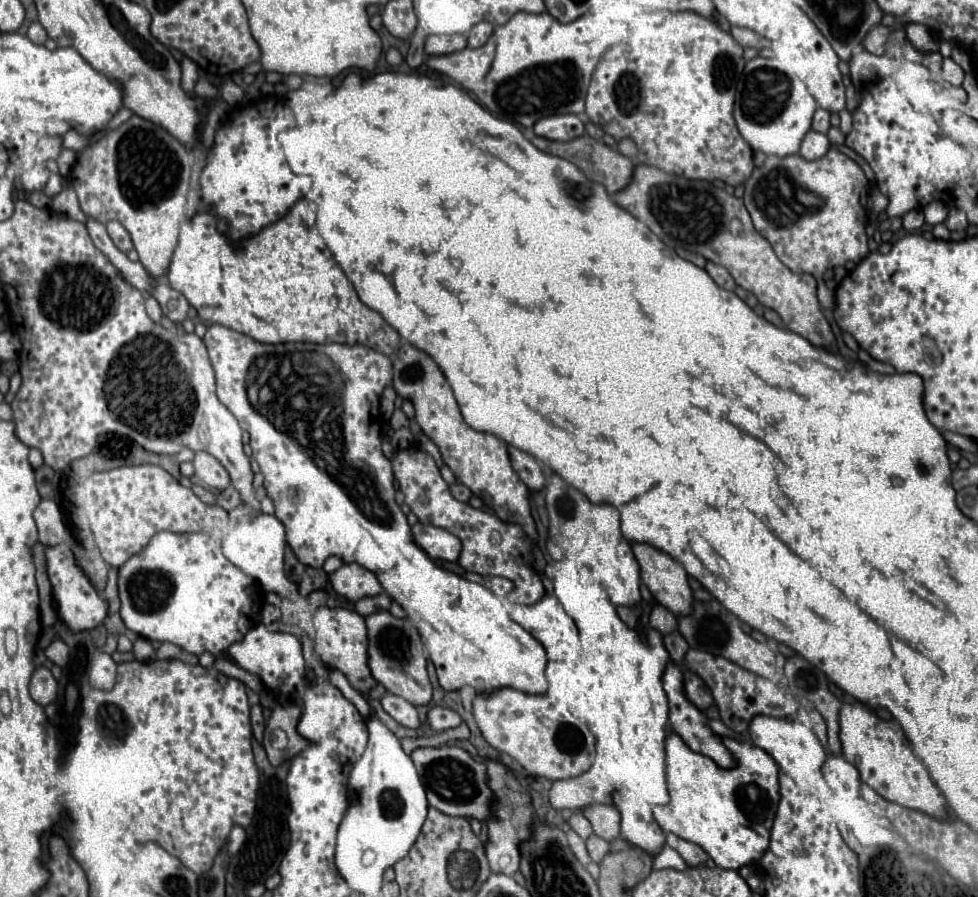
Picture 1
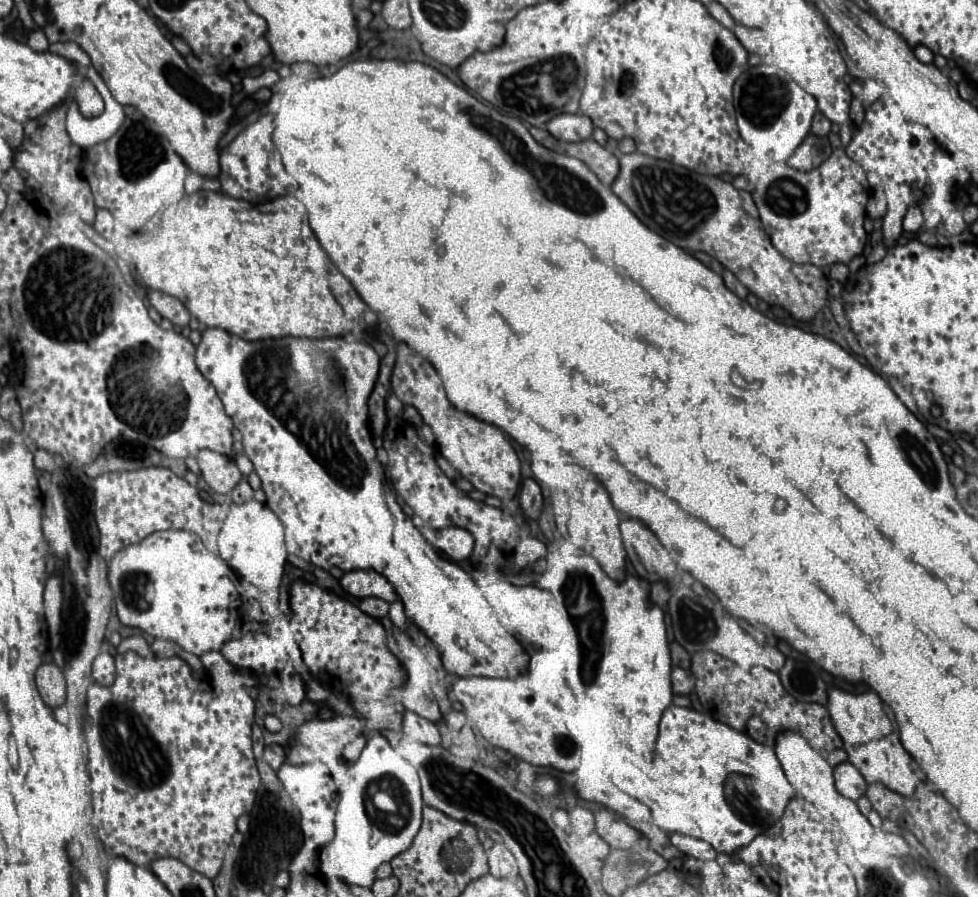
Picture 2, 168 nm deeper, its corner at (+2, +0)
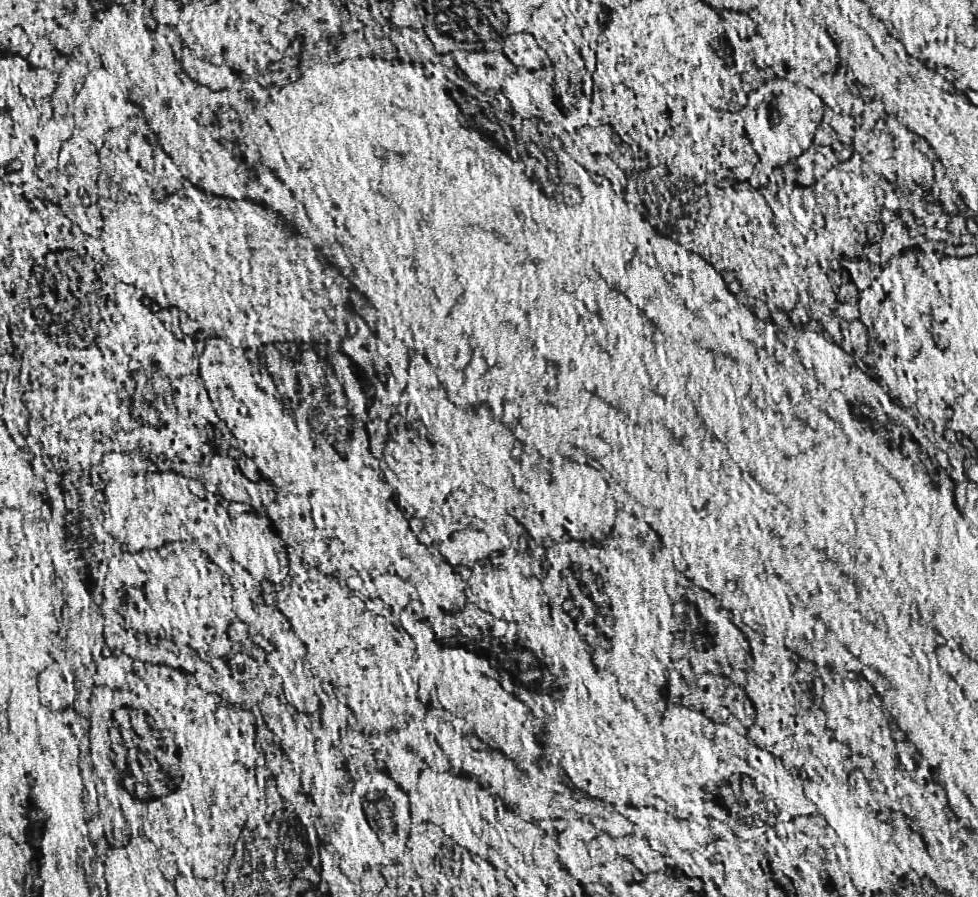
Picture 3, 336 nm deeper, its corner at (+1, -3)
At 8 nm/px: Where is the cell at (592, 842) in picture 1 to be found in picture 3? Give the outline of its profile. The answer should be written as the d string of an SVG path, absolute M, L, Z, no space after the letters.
M599 831L591 841L589 841L589 855L591 855L591 861L597 863L597 865L603 865L607 861L611 861L615 857L615 843L613 839Z

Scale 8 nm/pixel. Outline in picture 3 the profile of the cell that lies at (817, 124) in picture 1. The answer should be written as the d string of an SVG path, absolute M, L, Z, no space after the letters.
M821 121L819 129L815 131L815 139L813 139L813 141L815 141L817 145L831 145L833 139L835 139L835 131L831 129L831 125L829 125L827 121Z

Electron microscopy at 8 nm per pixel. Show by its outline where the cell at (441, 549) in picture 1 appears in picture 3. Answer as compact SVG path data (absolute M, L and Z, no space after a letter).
M467 527L467 529L459 529L451 533L451 537L441 541L437 549L451 565L471 567L489 555L491 543L489 543L487 533Z

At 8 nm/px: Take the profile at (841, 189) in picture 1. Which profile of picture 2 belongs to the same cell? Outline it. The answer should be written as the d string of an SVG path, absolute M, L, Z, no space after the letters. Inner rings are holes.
M844 148L832 150L822 166L802 172L786 162L776 162L754 184L752 198L760 212L762 226L770 236L774 248L796 264L814 264L818 268L842 262L848 264L854 256L864 252L867 232L864 229L866 202L868 202L866 172L850 160ZM782 180L794 182L804 194L786 192Z

